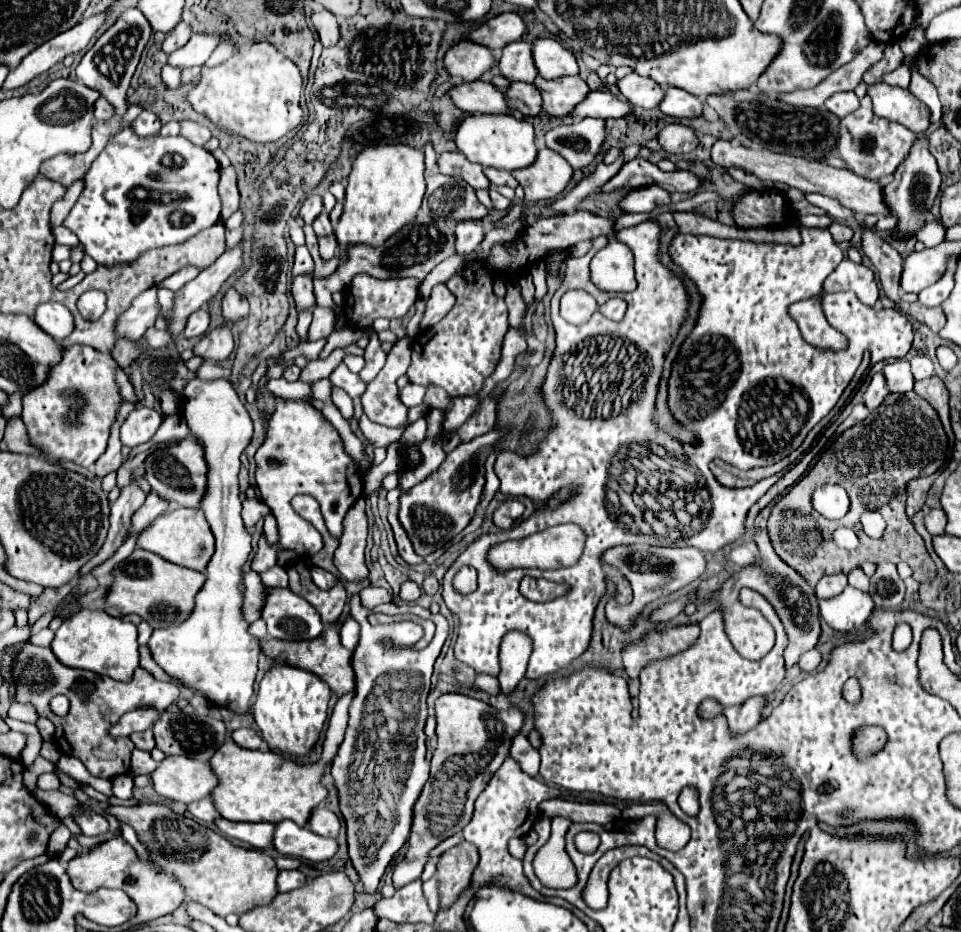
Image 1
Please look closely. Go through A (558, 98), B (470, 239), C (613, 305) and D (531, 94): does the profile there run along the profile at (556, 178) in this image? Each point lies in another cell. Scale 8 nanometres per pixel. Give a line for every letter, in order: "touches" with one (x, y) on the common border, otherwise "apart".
A: apart
B: apart
C: apart
D: apart

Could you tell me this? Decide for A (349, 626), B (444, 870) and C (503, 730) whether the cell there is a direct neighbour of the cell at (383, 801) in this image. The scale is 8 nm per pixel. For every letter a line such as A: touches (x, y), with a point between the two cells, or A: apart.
A: touches (359, 632)
B: apart
C: touches (415, 802)

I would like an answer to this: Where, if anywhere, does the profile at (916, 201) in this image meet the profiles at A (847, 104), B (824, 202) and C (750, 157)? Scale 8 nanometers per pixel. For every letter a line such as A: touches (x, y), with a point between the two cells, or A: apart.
A: apart
B: apart
C: touches (883, 202)

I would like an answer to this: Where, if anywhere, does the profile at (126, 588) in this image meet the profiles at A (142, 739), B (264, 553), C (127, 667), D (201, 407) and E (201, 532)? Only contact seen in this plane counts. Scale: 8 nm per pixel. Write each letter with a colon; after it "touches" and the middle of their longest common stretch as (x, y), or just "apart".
A: apart
B: apart
C: touches (111, 614)
D: touches (193, 608)
E: touches (170, 561)

